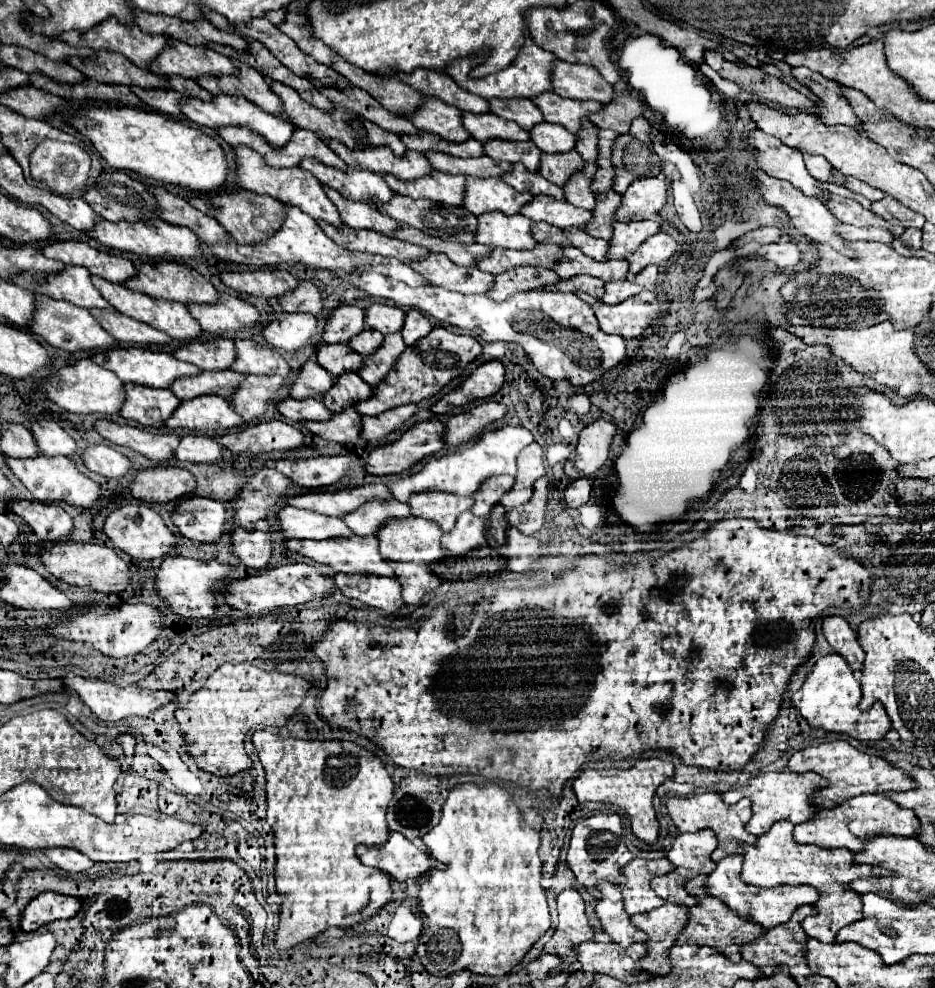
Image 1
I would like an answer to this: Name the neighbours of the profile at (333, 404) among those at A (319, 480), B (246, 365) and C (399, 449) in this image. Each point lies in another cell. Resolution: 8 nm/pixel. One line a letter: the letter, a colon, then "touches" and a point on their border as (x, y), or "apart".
A: apart
B: apart
C: apart

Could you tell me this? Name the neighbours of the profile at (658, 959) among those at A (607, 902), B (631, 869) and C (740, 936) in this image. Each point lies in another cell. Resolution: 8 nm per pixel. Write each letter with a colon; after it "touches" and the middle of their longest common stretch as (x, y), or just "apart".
A: touches (639, 928)
B: touches (648, 910)
C: touches (683, 927)

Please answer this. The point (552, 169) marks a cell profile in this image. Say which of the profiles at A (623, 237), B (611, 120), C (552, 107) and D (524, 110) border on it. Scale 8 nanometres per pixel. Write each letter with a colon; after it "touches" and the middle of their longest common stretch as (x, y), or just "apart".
A: apart
B: apart
C: apart
D: apart

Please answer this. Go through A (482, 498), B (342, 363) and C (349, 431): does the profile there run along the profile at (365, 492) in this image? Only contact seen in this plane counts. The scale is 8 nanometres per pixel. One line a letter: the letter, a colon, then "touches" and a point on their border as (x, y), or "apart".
A: apart
B: apart
C: apart

